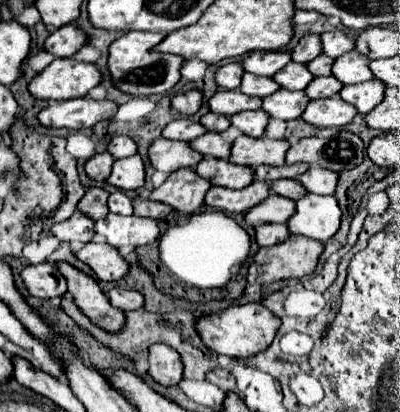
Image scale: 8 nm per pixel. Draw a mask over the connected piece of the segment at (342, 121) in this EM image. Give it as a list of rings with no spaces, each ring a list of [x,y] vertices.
[[[339,96],[323,98],[323,100],[313,100],[313,102],[307,104],[307,108],[301,114],[301,118],[307,124],[317,126],[317,128],[345,126],[355,116],[357,116],[357,112],[353,112],[353,108],[349,108],[349,104],[339,100]]]

